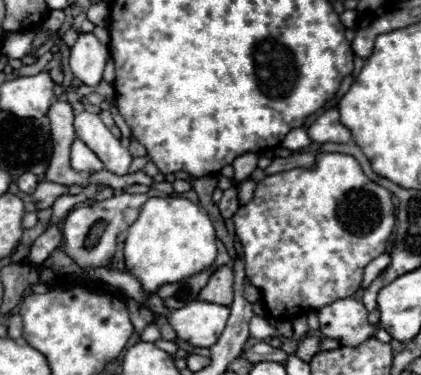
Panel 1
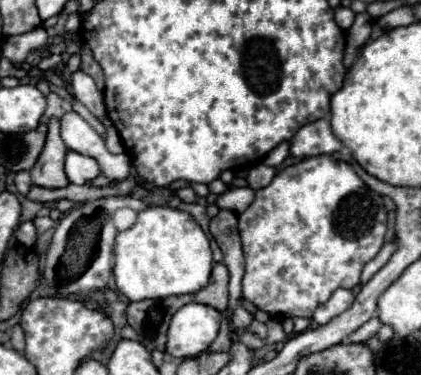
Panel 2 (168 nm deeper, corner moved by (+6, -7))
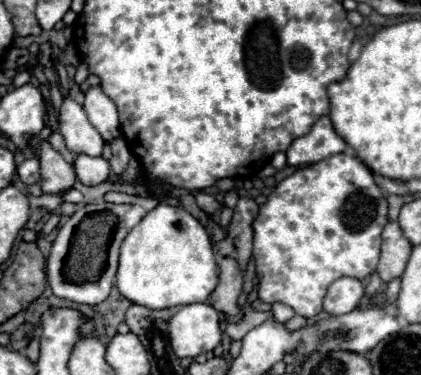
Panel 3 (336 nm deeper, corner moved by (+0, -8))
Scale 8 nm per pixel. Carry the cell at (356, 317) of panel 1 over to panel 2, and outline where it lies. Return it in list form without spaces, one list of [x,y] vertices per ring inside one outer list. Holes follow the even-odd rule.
[[[340,287],[340,289],[336,289],[336,291],[330,295],[330,299],[328,299],[326,303],[318,305],[318,309],[314,311],[314,317],[312,317],[312,319],[314,319],[318,325],[324,325],[324,323],[328,323],[332,317],[344,313],[352,303],[354,303],[352,291]]]

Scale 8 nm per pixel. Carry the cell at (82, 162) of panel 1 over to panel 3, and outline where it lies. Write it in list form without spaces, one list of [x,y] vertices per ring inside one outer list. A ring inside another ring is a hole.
[[[86,154],[76,156],[74,170],[76,170],[78,180],[84,186],[102,184],[110,176],[110,164],[104,158],[92,158],[92,156],[86,156]]]

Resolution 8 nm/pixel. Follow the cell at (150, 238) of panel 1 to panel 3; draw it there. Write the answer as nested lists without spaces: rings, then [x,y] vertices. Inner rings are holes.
[[[158,204],[122,242],[116,286],[124,298],[148,308],[206,302],[218,284],[218,264],[206,228],[186,210]]]

